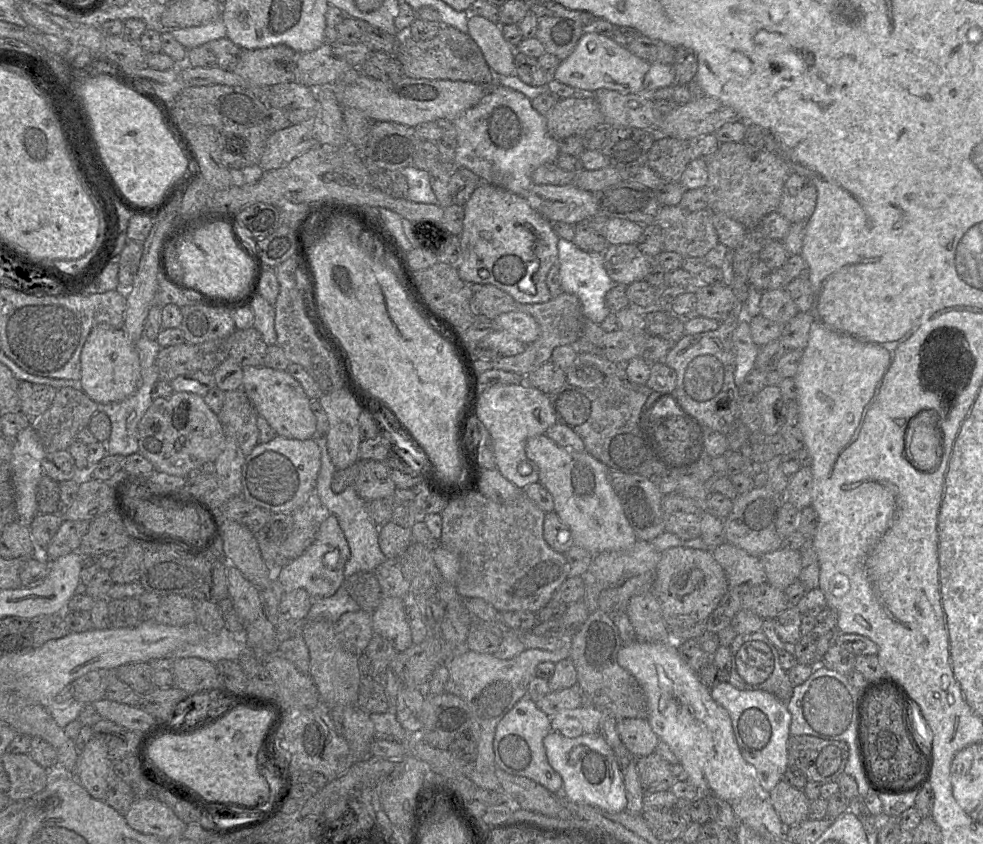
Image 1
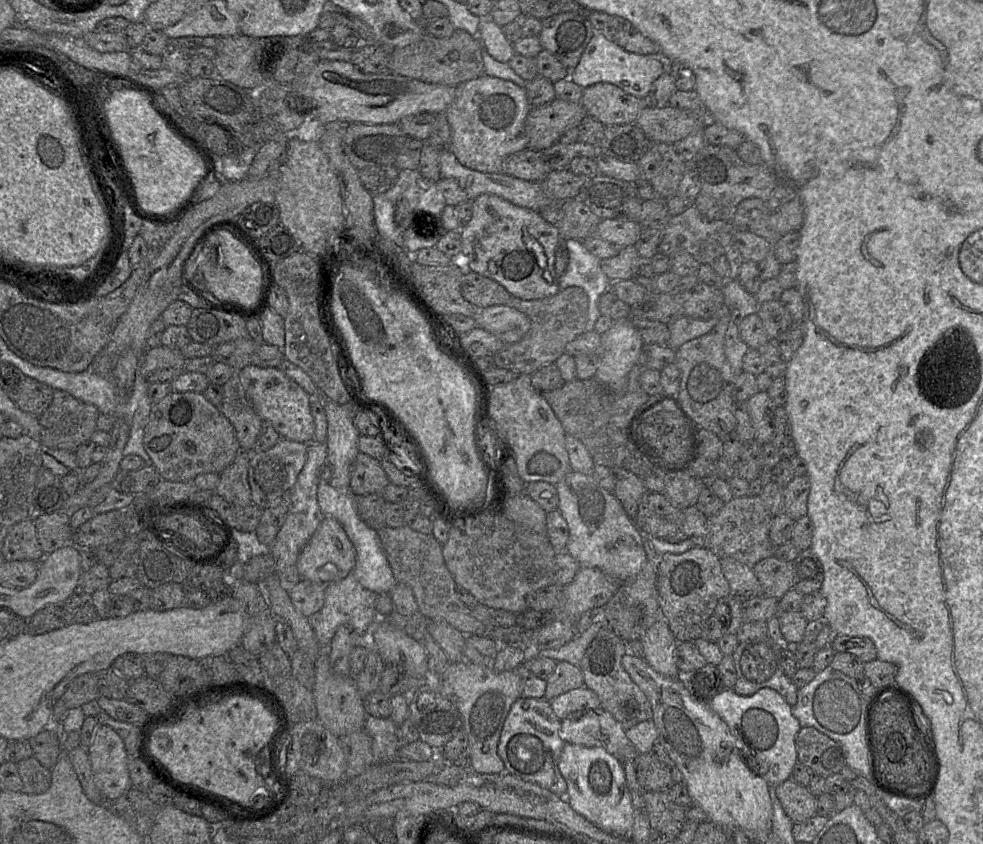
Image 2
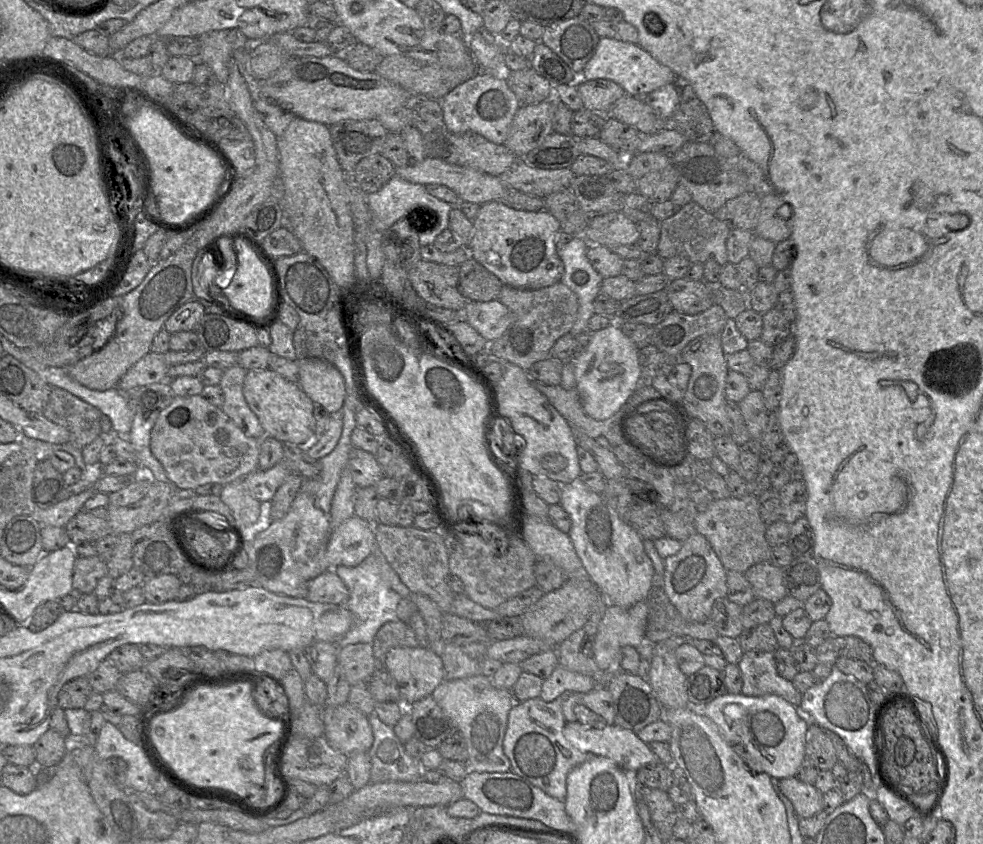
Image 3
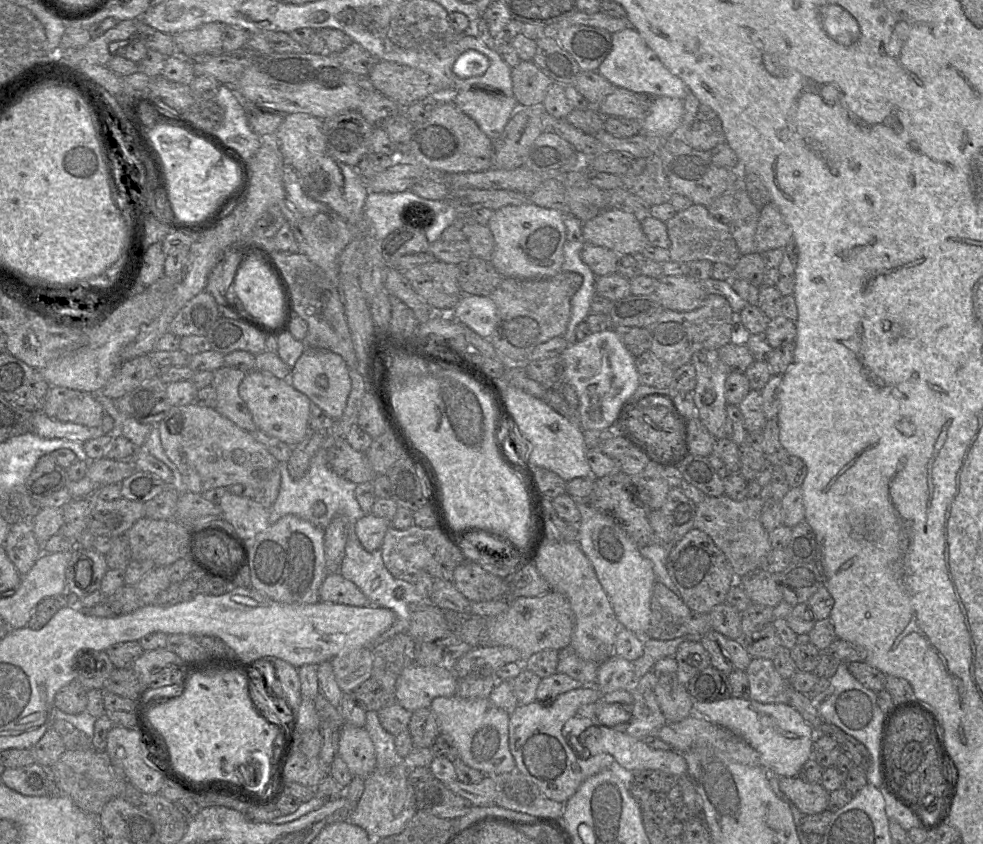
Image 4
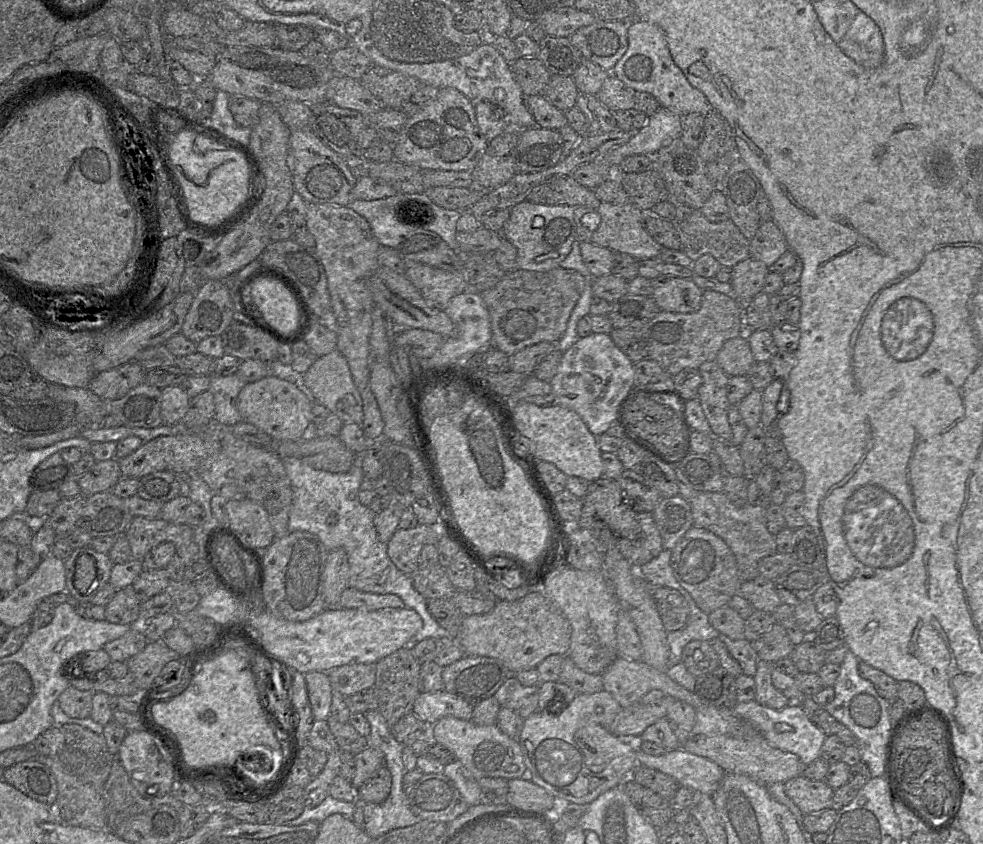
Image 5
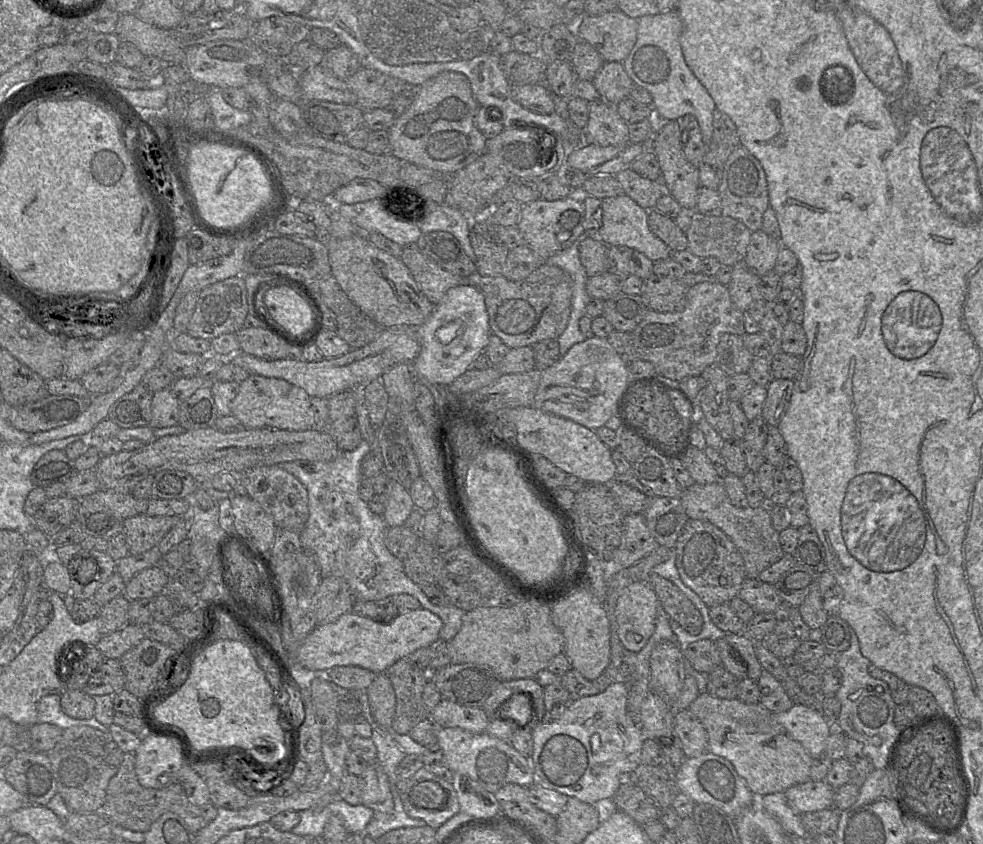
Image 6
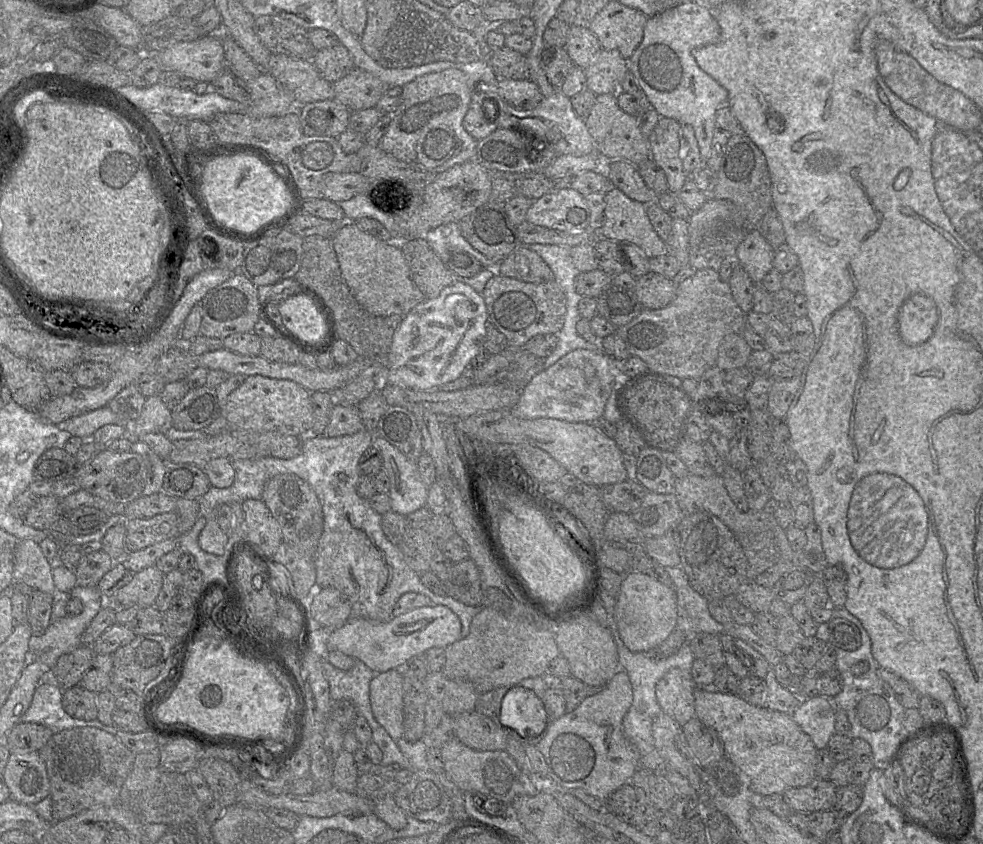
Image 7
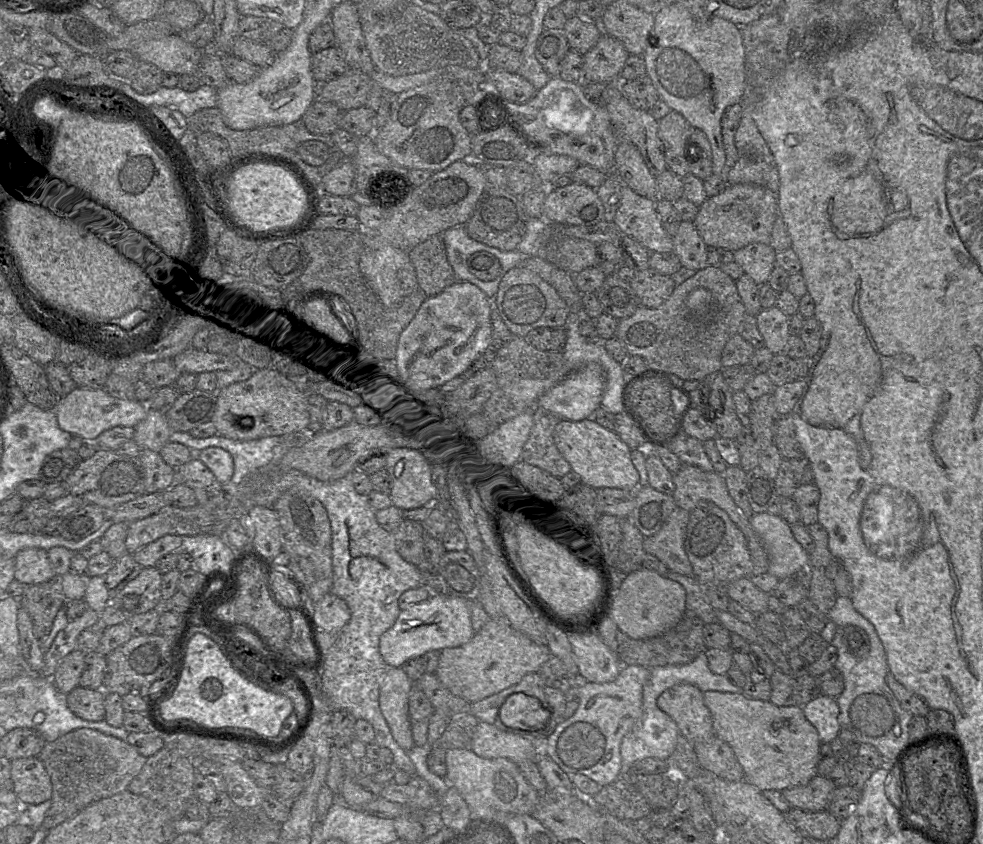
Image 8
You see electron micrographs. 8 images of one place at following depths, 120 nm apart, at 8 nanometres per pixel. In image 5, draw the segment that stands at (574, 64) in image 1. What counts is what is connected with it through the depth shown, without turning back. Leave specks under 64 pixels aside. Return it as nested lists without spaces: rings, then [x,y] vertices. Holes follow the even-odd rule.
[[[628,21],[628,48],[611,73],[636,92],[652,94],[661,107],[681,116],[690,113],[705,114],[712,109],[705,95],[690,84],[673,61],[662,29],[648,21]]]

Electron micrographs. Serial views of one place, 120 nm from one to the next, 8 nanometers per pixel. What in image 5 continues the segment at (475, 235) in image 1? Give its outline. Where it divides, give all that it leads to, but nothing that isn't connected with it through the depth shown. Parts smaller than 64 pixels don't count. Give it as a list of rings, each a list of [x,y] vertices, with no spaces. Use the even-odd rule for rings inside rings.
[[[523,201],[510,208],[510,216],[501,230],[517,250],[517,269],[545,272],[560,267],[576,240],[574,208],[562,204],[536,204]]]

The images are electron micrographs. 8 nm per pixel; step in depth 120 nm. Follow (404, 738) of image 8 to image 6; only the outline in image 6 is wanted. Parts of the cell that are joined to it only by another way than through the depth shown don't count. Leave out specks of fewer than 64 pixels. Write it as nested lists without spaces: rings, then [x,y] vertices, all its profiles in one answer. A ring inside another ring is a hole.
[[[385,673],[376,674],[375,679],[367,688],[367,695],[374,719],[391,731],[396,698],[392,683]]]

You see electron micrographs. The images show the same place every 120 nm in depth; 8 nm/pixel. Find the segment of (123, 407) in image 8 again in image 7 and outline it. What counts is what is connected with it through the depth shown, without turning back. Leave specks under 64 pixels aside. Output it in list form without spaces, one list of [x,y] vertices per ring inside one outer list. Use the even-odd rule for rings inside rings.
[[[107,405],[69,418],[58,424],[58,427],[69,432],[72,436],[90,440],[97,429],[113,423],[119,423],[118,416]]]

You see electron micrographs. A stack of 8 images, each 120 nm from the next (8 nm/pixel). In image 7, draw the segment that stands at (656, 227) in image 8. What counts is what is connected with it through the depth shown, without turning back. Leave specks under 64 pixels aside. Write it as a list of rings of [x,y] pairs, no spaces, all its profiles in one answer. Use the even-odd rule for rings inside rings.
[[[616,187],[607,192],[604,199],[605,222],[598,231],[598,238],[633,243],[640,247],[649,258],[670,254],[669,245],[660,238],[649,220],[646,204],[629,198]]]

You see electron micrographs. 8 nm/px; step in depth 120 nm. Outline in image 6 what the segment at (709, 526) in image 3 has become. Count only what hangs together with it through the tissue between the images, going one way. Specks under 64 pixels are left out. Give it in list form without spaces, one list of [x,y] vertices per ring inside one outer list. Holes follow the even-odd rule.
[[[721,480],[707,485],[694,483],[681,490],[680,499],[689,519],[708,521],[728,536],[742,556],[747,579],[757,579],[762,571],[785,555],[770,513],[762,507],[734,506]]]

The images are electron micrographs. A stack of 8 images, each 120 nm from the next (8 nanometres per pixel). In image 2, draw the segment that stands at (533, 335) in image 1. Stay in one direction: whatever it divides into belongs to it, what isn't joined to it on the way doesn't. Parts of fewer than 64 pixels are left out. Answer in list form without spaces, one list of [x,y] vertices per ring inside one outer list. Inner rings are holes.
[[[494,305],[477,311],[478,326],[500,338],[505,345],[520,341],[530,328],[530,319],[508,305]]]

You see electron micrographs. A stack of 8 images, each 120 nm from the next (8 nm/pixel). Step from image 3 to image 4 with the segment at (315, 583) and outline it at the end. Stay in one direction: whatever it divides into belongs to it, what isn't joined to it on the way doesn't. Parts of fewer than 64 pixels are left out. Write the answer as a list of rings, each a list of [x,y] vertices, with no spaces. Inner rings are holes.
[[[331,572],[324,579],[319,590],[320,601],[350,606],[371,605],[365,594],[339,572]]]

